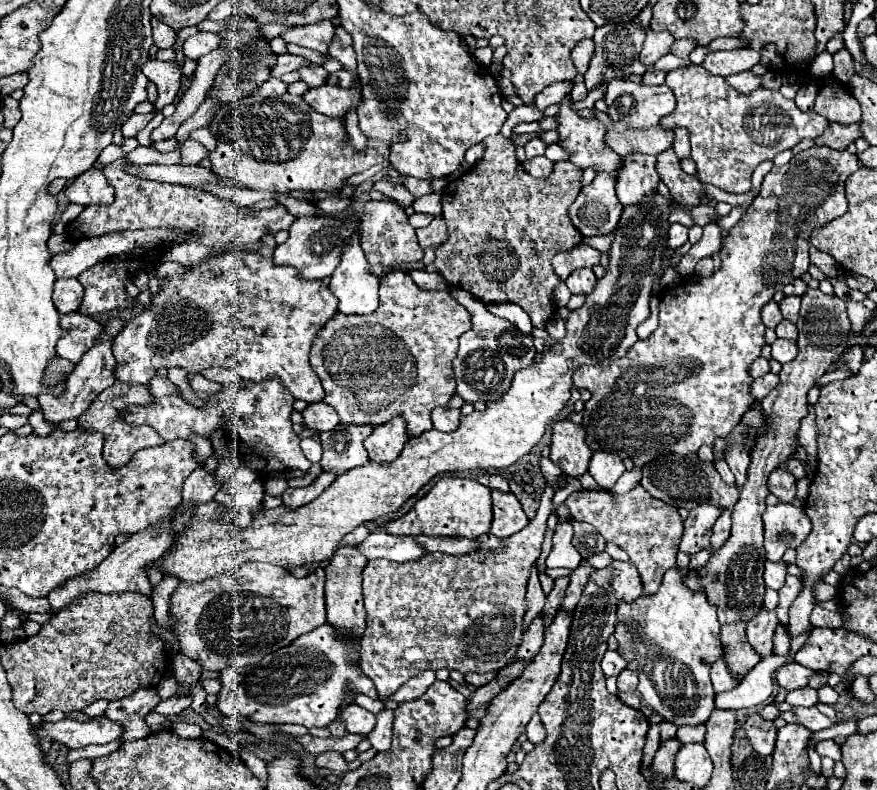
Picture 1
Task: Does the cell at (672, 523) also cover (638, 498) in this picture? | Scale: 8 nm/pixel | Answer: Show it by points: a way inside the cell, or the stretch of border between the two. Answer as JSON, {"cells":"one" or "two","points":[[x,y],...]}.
{"cells":"one","points":[[646,514]]}

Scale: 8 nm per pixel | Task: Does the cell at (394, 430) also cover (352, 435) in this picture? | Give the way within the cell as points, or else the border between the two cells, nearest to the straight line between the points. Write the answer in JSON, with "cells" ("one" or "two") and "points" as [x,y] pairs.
{"cells":"two","points":[[369,461],[368,451],[364,448],[363,443],[364,440],[368,438],[368,436],[370,436],[370,434],[374,431],[375,427]]}

